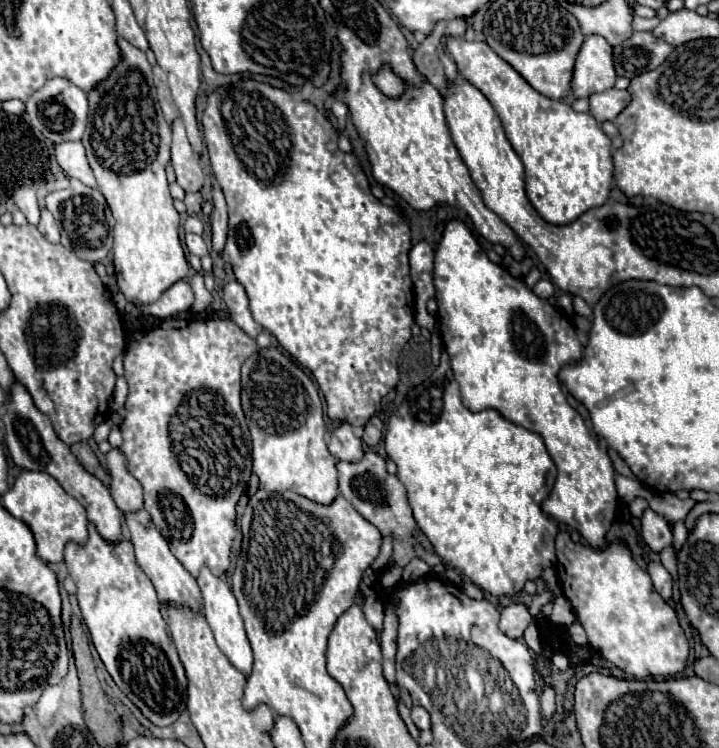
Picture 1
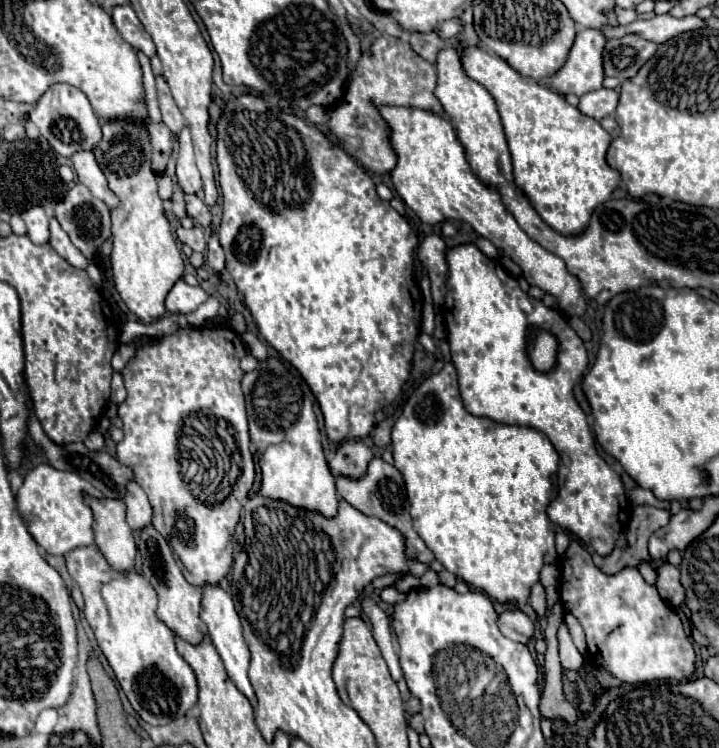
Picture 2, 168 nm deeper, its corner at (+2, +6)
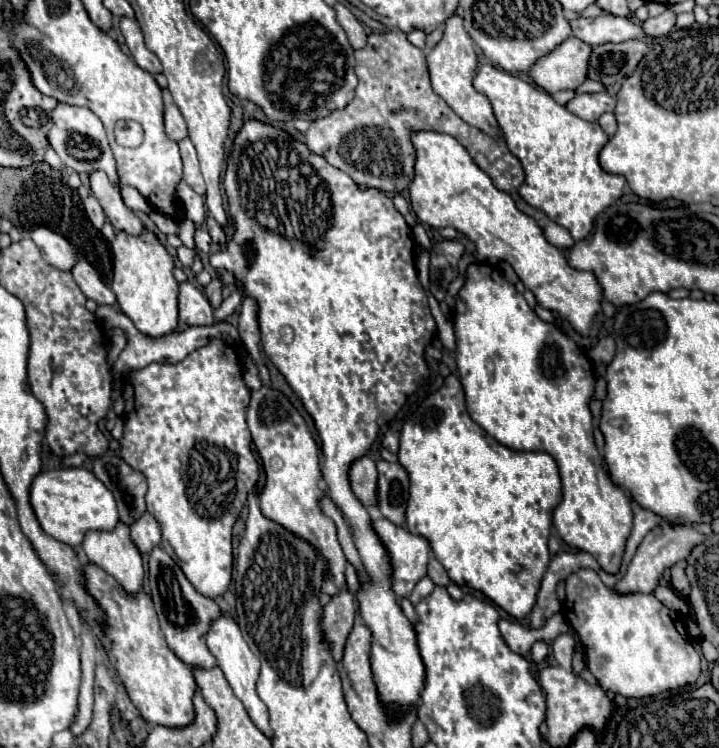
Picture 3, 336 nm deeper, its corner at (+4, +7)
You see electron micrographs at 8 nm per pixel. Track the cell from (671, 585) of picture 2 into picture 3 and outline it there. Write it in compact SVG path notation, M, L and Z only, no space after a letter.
M675 564L671 568L671 586L681 592L683 596L689 594L689 580L685 576L685 564Z

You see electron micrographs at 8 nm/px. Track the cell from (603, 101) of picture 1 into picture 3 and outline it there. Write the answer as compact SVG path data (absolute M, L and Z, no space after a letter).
M609 92L579 94L571 100L571 104L567 104L567 110L589 122L599 120L599 116L605 112L613 112L613 108L615 108L615 98Z

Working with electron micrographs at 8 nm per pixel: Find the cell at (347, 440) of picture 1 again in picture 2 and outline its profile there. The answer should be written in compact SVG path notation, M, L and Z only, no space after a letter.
M343 441L331 455L329 467L335 475L365 477L365 469L373 459L371 449L363 441Z

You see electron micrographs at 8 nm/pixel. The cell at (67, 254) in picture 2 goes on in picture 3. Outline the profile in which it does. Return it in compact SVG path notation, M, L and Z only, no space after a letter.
M77 256L71 274L87 298L93 298L97 304L115 304L115 294L101 282L95 268L83 256Z

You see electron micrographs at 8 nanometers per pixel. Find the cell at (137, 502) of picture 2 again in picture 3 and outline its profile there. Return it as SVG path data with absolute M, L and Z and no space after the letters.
M143 512L143 516L131 524L131 540L135 542L135 546L141 552L149 552L151 548L155 548L161 542L159 524L155 522L155 518L149 512Z

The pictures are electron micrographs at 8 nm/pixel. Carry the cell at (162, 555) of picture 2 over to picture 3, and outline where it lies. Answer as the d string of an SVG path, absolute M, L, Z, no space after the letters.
M155 546L149 552L147 564L149 564L147 580L149 580L149 588L151 588L151 598L153 598L153 604L155 604L155 610L159 616L159 624L161 624L161 630L165 632L169 648L189 666L203 666L203 668L215 666L215 658L205 644L205 634L207 634L209 622L215 616L219 616L221 608L211 598L199 594L191 586L191 582L183 574L183 570L161 546Z

